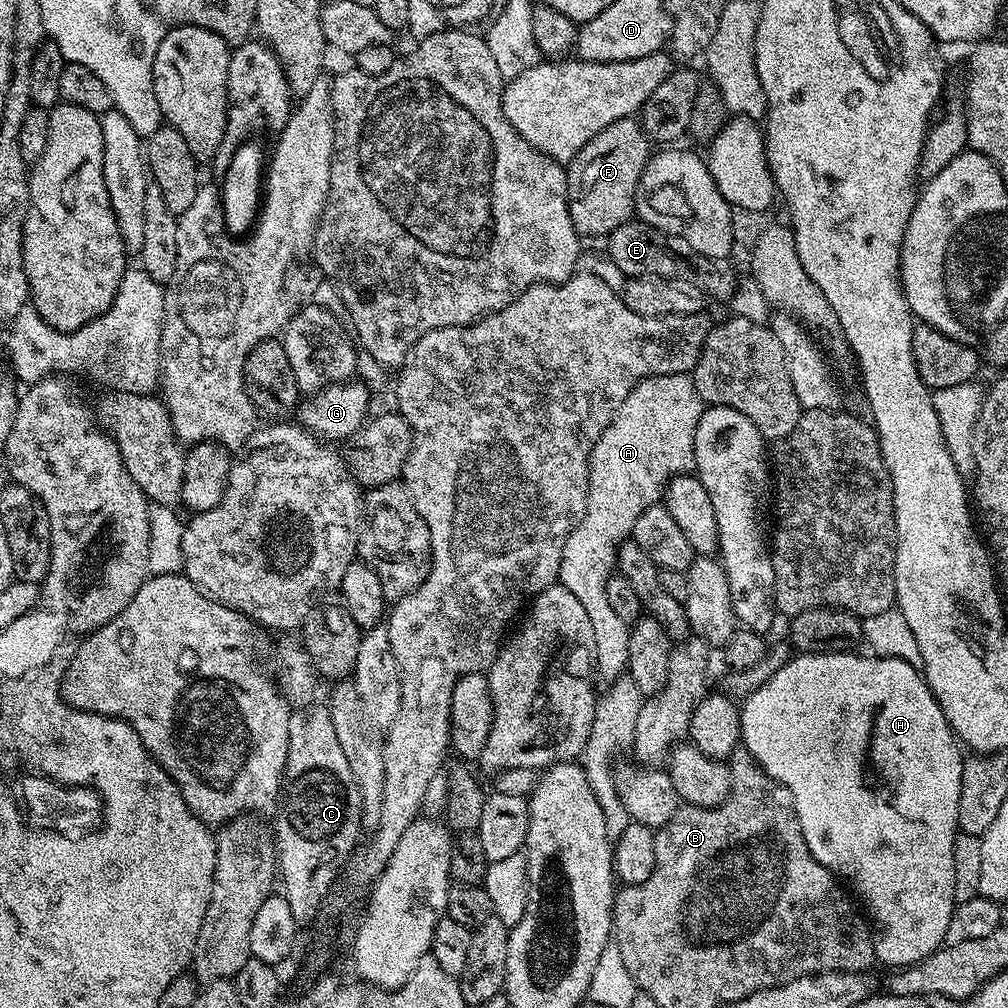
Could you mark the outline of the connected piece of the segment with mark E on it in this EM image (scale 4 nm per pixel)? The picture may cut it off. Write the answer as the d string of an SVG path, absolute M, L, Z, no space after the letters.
M629 222L618 226L612 235L607 237L606 254L622 270L625 278L633 276L657 276L663 280L674 280L678 284L689 284L704 292L705 297L716 300L731 301L738 283L738 275L728 265L727 259L715 260L709 256L697 256L686 253L686 245L676 236L668 236L643 222Z

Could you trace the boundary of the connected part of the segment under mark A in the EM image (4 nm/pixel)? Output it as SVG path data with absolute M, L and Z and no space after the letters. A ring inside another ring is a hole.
M691 375L639 380L590 454L586 510L562 546L558 583L578 598L590 618L601 681L611 682L625 675L630 654L630 625L610 610L606 599L608 580L616 572L616 549L631 537L634 522L644 511L661 503L671 480L695 469L694 434L705 407Z

